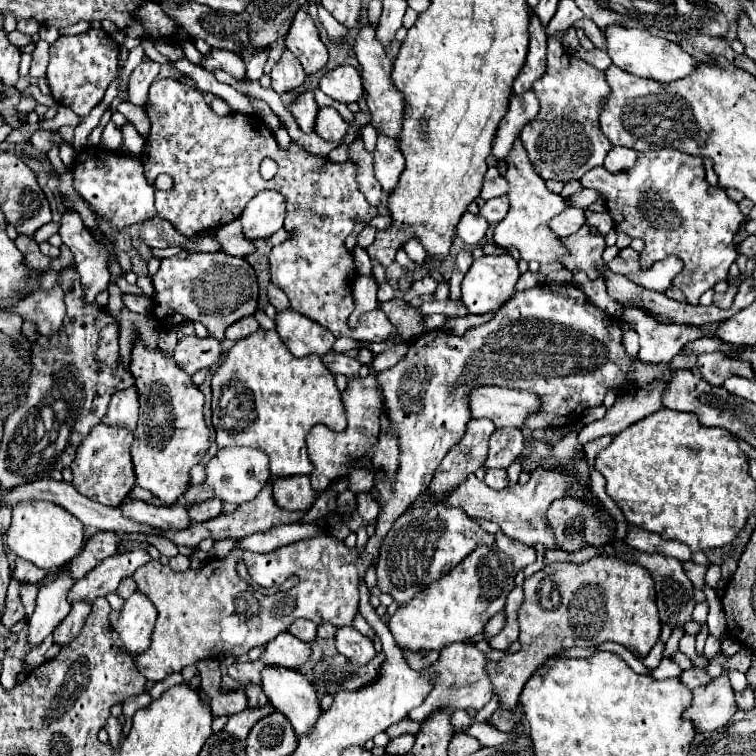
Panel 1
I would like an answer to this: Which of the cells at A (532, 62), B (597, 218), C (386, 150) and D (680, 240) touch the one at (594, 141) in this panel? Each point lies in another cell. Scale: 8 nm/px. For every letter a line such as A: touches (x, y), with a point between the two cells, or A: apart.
A: touches (545, 65)
B: apart
C: apart
D: touches (589, 170)

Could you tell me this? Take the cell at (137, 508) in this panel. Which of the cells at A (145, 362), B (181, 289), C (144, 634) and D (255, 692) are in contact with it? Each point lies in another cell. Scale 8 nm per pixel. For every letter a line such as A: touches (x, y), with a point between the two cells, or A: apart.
A: touches (172, 505)
B: apart
C: apart
D: apart

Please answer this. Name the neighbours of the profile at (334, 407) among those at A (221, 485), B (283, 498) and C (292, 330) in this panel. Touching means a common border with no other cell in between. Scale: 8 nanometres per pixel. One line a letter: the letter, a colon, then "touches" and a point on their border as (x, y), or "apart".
A: touches (253, 448)
B: touches (290, 476)
C: touches (289, 349)

